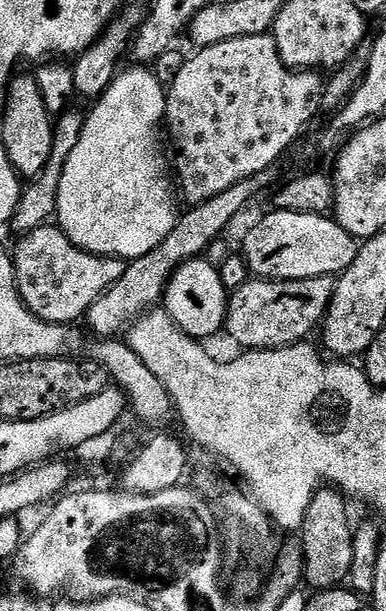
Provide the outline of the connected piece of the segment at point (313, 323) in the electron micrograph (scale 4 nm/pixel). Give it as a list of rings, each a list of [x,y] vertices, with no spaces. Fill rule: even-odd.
[[[314,277],[300,281],[264,281],[249,279],[230,294],[227,302],[227,320],[225,333],[228,333],[243,351],[253,349],[280,349],[286,345],[298,345],[306,342],[311,332],[320,328],[331,306],[331,297],[335,293],[335,277]]]

